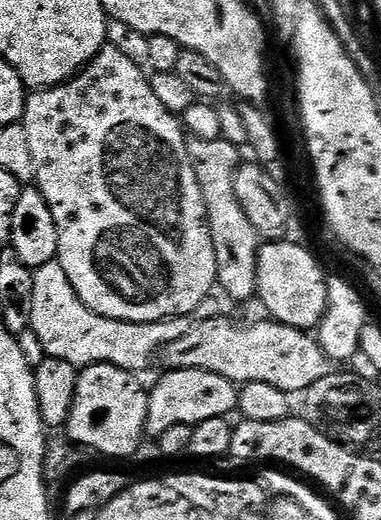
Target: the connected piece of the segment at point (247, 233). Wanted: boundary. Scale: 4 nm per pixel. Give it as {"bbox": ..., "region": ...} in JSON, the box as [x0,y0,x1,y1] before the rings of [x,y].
{"bbox":[187,138,262,301],"region":[[[187,138],[190,163],[194,167],[194,175],[198,179],[198,187],[202,191],[202,199],[208,216],[210,239],[214,243],[216,256],[216,279],[219,288],[225,289],[236,301],[248,301],[257,296],[256,280],[258,279],[258,251],[262,244],[260,232],[250,223],[246,211],[242,211],[242,203],[238,203],[238,195],[234,193],[236,170],[242,164],[241,146],[218,139]]]}

